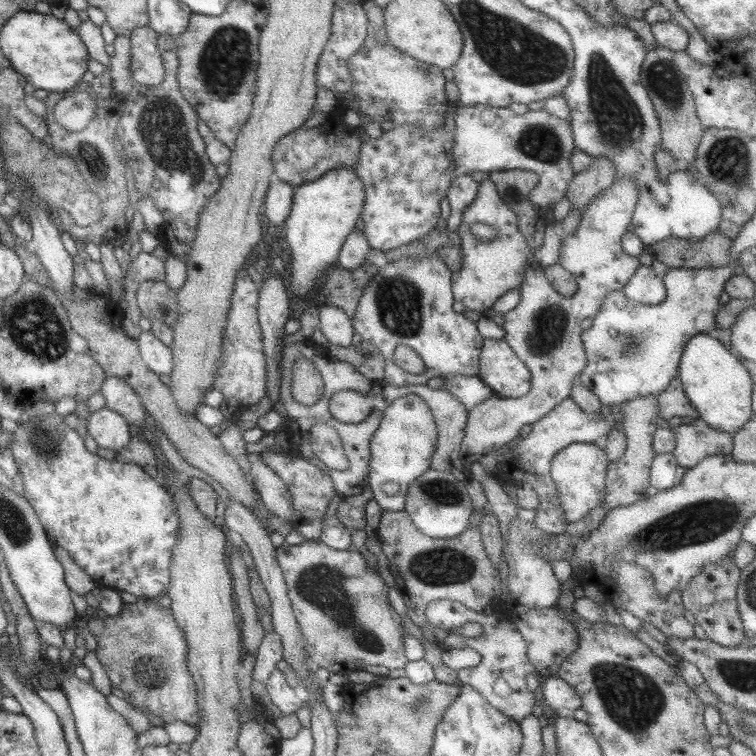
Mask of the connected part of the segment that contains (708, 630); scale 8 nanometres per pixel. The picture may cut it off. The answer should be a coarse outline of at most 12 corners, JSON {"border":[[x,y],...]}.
{"border":[[733,557],[705,563],[680,591],[706,639],[745,641]]}

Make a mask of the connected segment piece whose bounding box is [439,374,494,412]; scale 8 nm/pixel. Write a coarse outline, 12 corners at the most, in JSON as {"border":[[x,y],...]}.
{"border":[[477,375],[439,376],[441,388],[471,407],[494,395]]}

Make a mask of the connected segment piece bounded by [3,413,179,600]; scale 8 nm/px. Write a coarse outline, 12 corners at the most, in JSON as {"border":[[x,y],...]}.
{"border":[[57,413],[3,438],[47,538],[155,600],[179,531],[135,463]]}

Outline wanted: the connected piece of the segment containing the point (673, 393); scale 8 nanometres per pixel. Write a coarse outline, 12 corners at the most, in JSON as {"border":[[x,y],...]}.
{"border":[[677,375],[656,395],[661,424],[673,416],[698,419]]}

